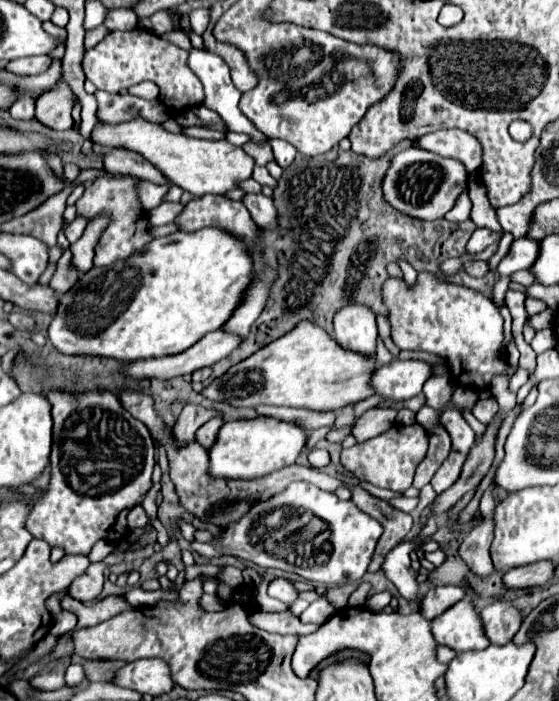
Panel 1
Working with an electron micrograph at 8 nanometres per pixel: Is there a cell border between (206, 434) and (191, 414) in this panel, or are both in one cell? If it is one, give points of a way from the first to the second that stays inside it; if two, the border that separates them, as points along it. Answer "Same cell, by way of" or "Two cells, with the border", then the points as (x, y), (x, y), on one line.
Two cells, with the border (195, 440), (196, 431), (202, 425), (204, 425), (204, 423), (207, 423), (210, 419), (213, 419), (218, 415)

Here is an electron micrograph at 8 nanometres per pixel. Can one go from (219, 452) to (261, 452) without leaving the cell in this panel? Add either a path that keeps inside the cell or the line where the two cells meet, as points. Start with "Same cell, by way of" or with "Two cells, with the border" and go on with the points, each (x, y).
Same cell, by way of (240, 450)

